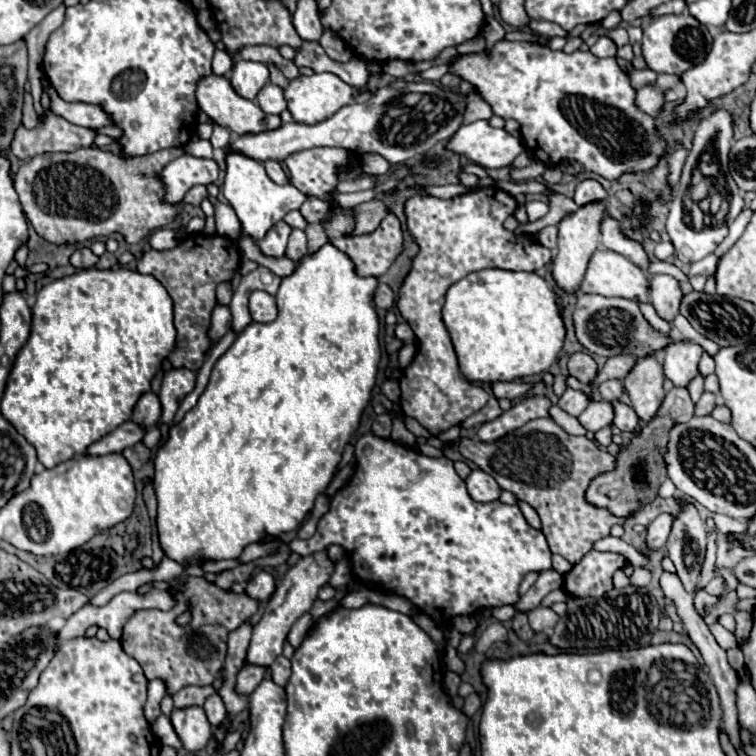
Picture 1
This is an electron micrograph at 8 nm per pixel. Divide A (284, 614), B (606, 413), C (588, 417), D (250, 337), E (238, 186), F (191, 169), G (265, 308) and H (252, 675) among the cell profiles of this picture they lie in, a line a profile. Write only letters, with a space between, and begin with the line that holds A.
A
B C
D
E
F
G
H

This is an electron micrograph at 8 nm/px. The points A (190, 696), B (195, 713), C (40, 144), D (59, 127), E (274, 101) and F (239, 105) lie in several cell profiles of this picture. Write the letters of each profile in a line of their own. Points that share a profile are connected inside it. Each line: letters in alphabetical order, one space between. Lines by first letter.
A
B
C D
E
F

